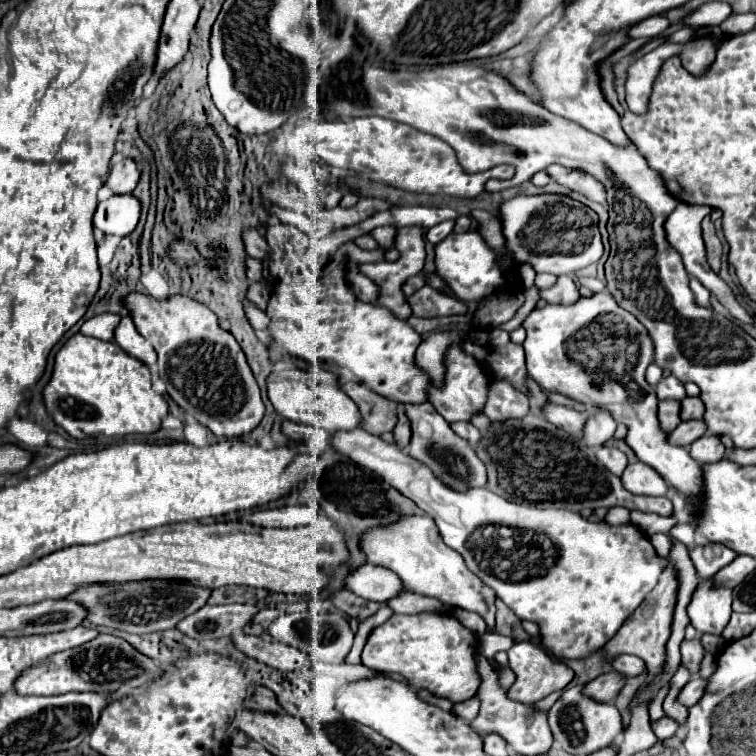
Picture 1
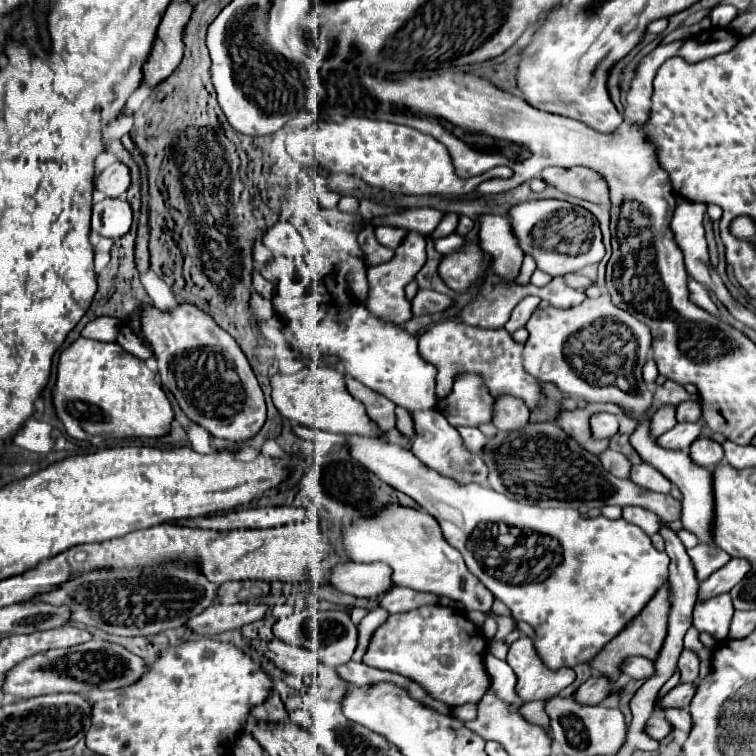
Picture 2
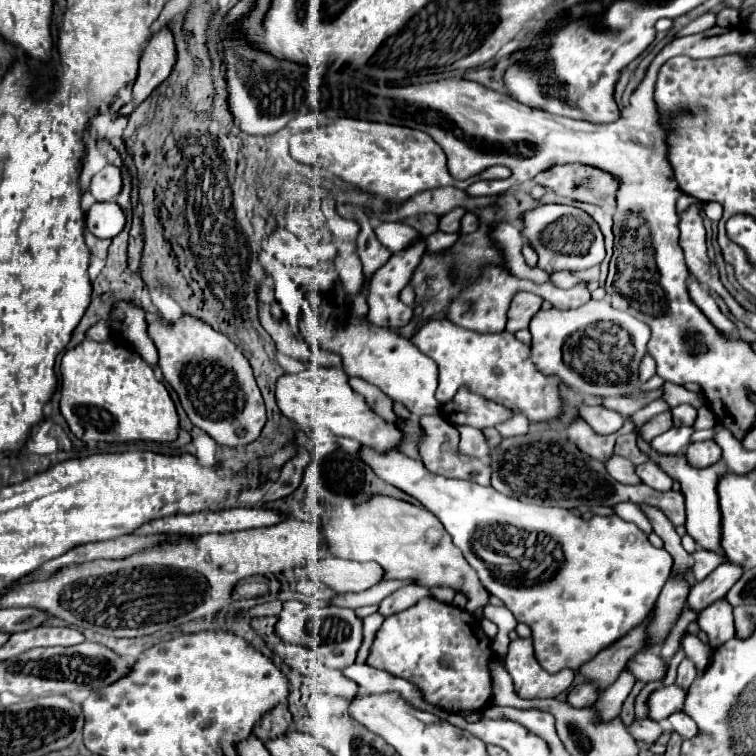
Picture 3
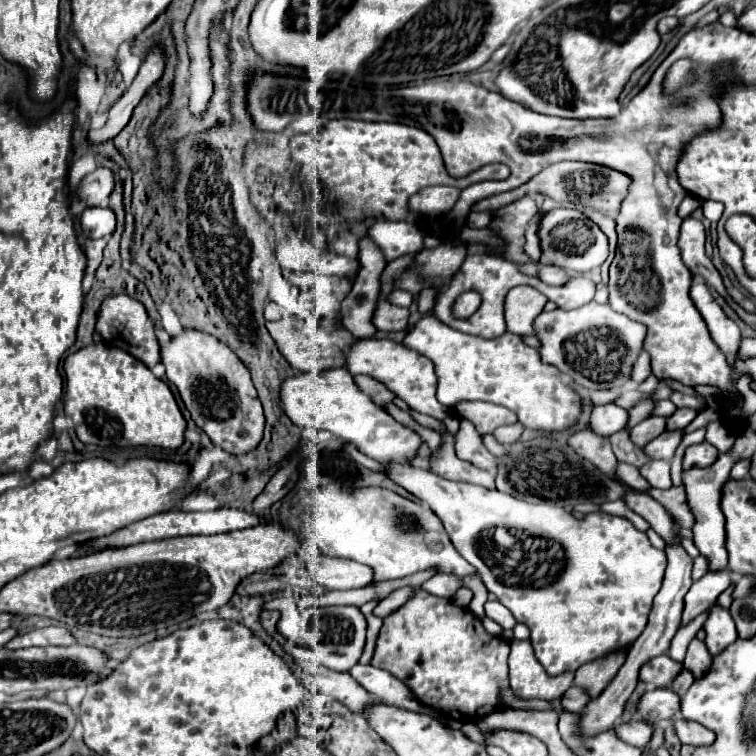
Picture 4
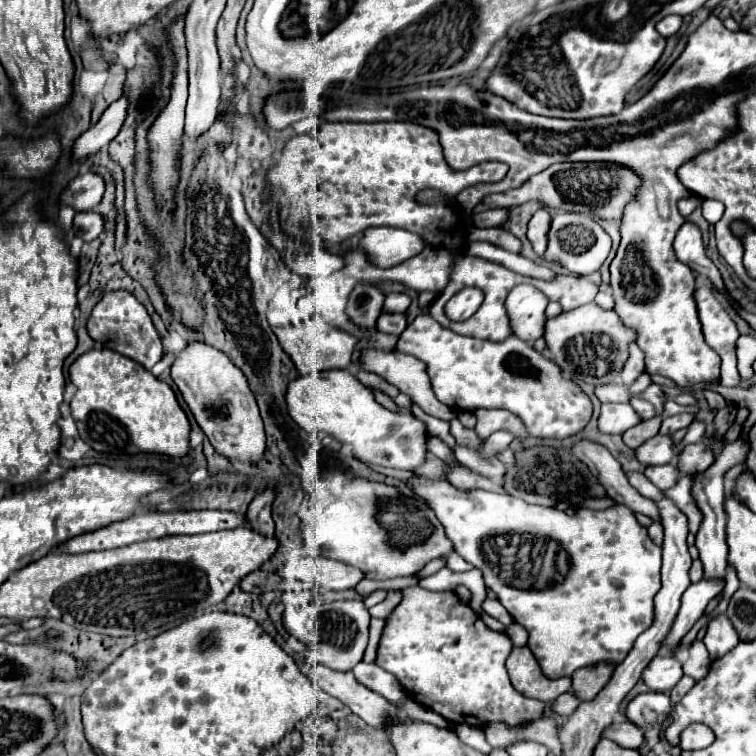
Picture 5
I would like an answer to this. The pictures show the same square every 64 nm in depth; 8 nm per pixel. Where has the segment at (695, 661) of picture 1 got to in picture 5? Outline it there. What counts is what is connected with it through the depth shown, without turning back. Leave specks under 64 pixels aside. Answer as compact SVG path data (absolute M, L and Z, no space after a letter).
M684 676L674 688L672 688L672 692L670 692L670 698L672 698L672 706L676 704L676 702L680 702L680 698L684 698L684 694L690 690L694 686L694 680L690 678L690 676Z

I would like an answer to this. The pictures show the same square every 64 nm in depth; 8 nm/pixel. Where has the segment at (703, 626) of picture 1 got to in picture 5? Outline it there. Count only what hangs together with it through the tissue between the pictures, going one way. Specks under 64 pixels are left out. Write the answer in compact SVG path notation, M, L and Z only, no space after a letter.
M722 614L718 618L714 618L708 624L708 632L704 636L704 644L708 648L710 658L722 658L726 652L730 652L732 648L738 646L738 634L732 626L732 622Z

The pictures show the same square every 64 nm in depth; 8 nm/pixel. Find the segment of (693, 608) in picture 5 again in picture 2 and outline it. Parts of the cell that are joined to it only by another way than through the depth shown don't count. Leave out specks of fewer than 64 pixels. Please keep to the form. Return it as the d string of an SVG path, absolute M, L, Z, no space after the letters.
M732 558L726 566L716 570L712 576L708 576L704 582L700 582L700 594L698 600L714 598L716 594L730 592L750 570L750 562L744 562L740 558Z

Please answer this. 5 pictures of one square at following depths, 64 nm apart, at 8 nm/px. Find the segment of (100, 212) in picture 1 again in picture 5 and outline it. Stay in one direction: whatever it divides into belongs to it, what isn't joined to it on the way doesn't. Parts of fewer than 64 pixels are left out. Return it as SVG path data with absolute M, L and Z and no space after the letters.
M78 212L74 216L74 222L72 222L78 230L78 236L84 240L84 242L92 242L94 238L98 238L102 234L102 216L96 214L96 212Z

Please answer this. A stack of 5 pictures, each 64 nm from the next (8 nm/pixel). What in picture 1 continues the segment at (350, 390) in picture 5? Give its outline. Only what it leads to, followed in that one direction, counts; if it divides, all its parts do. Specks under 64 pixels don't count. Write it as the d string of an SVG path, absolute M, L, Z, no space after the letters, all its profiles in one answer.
M284 370L284 372L272 372L266 380L268 384L268 398L276 412L280 412L286 420L298 422L298 424L310 424L314 428L322 428L330 434L340 430L354 430L360 428L360 410L344 394L340 386L340 378L334 372L328 370Z

